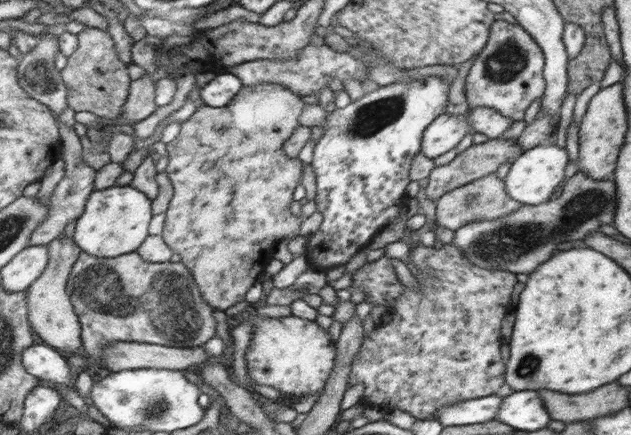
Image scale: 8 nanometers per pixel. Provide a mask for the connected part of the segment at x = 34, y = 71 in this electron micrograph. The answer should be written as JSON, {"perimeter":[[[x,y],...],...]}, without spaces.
{"perimeter":[[[44,32],[39,35],[38,46],[32,50],[23,54],[19,66],[19,83],[24,87],[24,90],[31,94],[32,98],[39,100],[41,103],[47,104],[51,111],[58,116],[68,108],[67,86],[64,79],[61,76],[61,71],[56,68],[56,55],[58,55],[59,38],[50,34],[50,32]]]}

